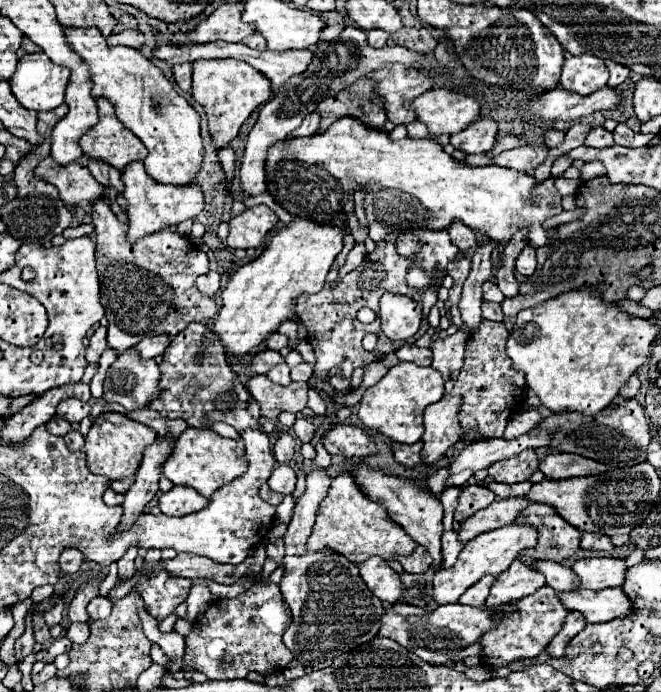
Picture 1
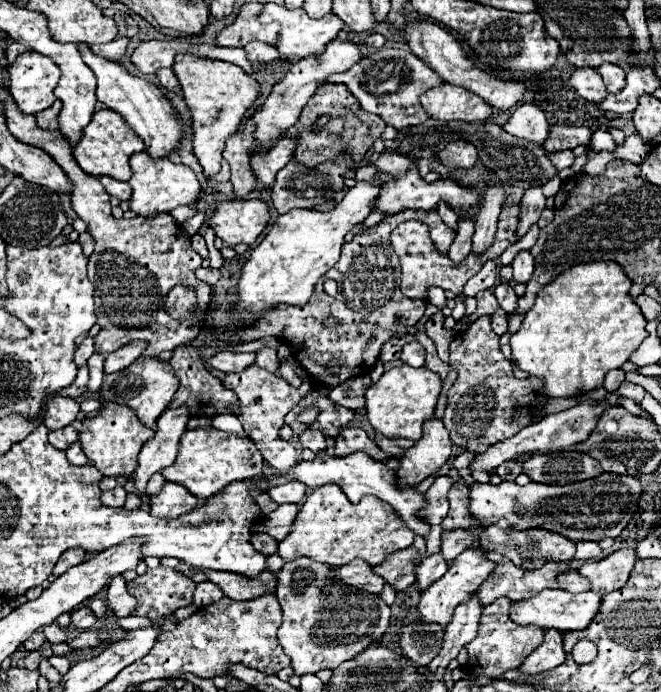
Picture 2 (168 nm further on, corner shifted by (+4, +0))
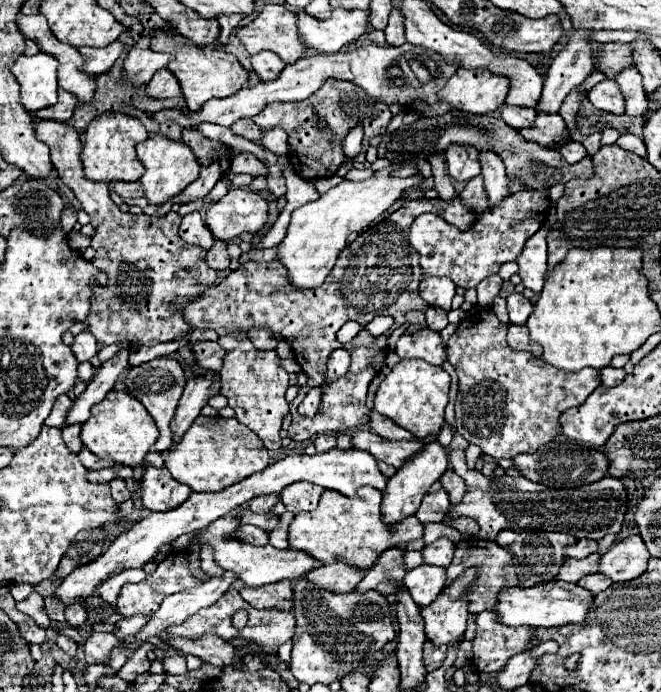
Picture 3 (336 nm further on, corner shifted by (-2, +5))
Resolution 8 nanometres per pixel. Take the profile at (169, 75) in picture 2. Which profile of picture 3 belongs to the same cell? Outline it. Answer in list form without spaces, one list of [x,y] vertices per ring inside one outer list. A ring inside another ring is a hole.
[[[160,69],[160,71],[156,71],[154,79],[146,85],[146,95],[154,97],[154,99],[166,99],[166,97],[180,97],[182,91],[180,91],[180,83],[172,75],[172,71]]]

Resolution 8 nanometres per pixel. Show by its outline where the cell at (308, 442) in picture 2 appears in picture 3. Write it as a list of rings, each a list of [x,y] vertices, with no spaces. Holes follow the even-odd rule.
[[[318,435],[318,437],[314,439],[314,445],[316,445],[316,451],[334,449],[334,447],[336,447],[336,435]]]

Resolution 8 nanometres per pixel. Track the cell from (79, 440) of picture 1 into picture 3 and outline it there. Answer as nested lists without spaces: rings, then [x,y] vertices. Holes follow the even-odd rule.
[[[86,447],[78,453],[78,457],[80,457],[80,461],[82,461],[88,469],[104,469],[104,467],[112,467],[112,465],[114,465],[114,461],[104,461],[104,459],[96,457],[94,453],[90,453]]]

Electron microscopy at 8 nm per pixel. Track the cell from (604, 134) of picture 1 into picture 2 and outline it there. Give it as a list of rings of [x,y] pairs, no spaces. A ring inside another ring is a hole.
[[[550,126],[550,134],[544,140],[544,148],[548,152],[556,150],[574,150],[576,146],[586,146],[590,142],[592,132],[588,128],[574,128],[574,126]]]

